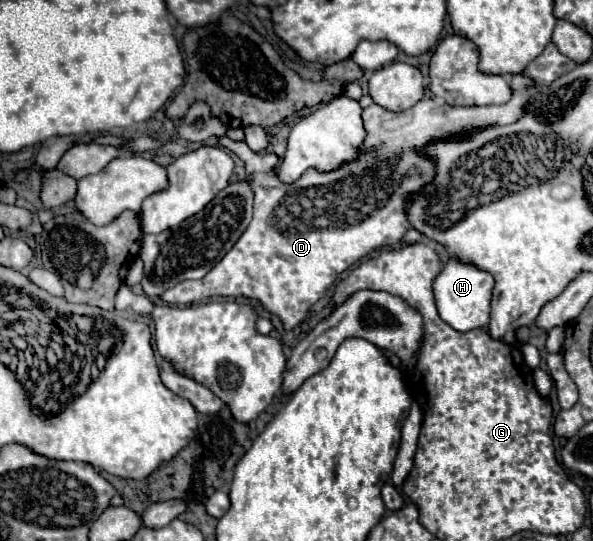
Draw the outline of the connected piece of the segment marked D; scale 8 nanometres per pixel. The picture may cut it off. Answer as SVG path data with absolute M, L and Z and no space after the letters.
M513 74L509 80L511 86L511 100L501 106L477 106L477 108L455 108L449 104L441 104L435 98L419 100L413 108L407 112L387 112L385 108L379 108L377 104L371 104L363 110L363 126L367 130L367 136L363 144L359 146L357 158L351 162L341 164L339 168L331 172L305 172L297 182L283 184L277 180L273 168L277 166L279 158L275 154L255 154L247 142L237 142L227 136L219 136L219 144L227 150L235 152L243 162L247 170L247 180L253 186L255 192L255 204L253 204L253 220L247 226L247 230L241 234L237 244L221 258L221 262L207 272L199 280L185 280L177 286L165 290L159 298L167 304L187 306L187 304L199 304L213 296L223 298L237 298L245 296L251 300L257 300L269 314L277 316L283 322L285 330L293 330L299 326L305 318L311 306L337 282L341 272L349 270L355 262L359 262L363 256L371 254L371 250L395 246L401 242L401 238L411 230L411 224L407 220L407 210L411 206L409 196L415 192L421 192L427 184L435 180L435 160L425 154L425 148L439 140L463 140L473 130L485 130L491 126L505 126L521 120L529 110L531 100L539 94L535 82L525 74Z

